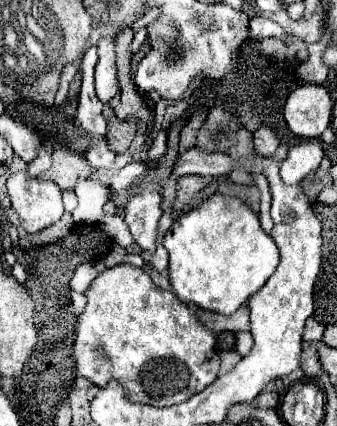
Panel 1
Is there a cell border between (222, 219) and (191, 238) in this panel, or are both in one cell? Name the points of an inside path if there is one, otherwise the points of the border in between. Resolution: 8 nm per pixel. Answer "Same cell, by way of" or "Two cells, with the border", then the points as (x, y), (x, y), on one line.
Same cell, by way of (203, 221)

